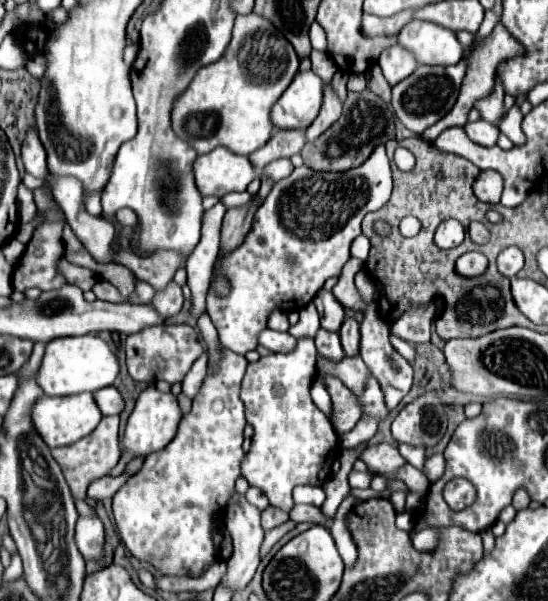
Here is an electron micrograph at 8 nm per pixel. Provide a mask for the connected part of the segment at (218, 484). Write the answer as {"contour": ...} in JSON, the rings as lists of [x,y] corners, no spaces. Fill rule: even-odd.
{"contour":[[[222,350],[222,362],[208,368],[208,376],[192,402],[192,410],[182,418],[170,446],[166,446],[166,450],[158,454],[146,456],[140,472],[130,476],[112,498],[114,522],[122,544],[134,558],[150,564],[164,576],[198,578],[206,572],[206,568],[218,562],[218,556],[214,556],[212,526],[216,522],[216,516],[234,496],[234,484],[240,476],[242,460],[246,456],[242,450],[246,416],[244,402],[240,400],[240,380],[244,376],[246,364],[248,362],[244,356]]]}

